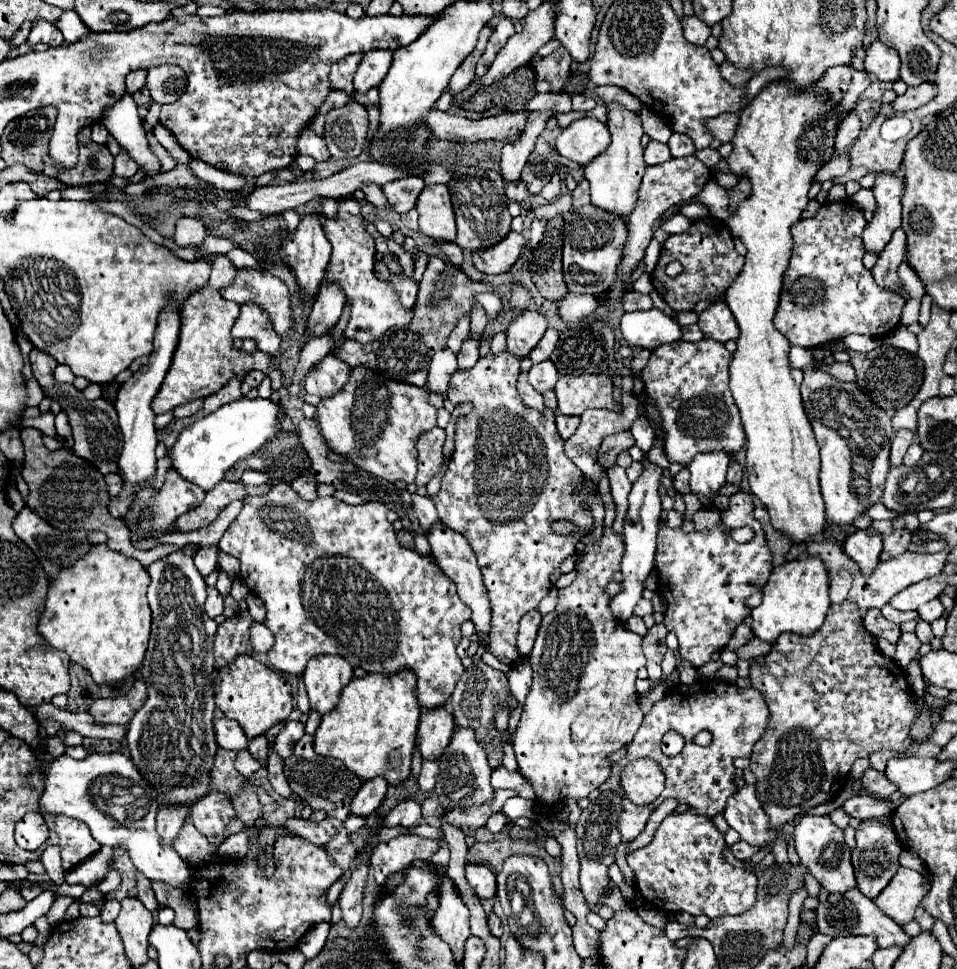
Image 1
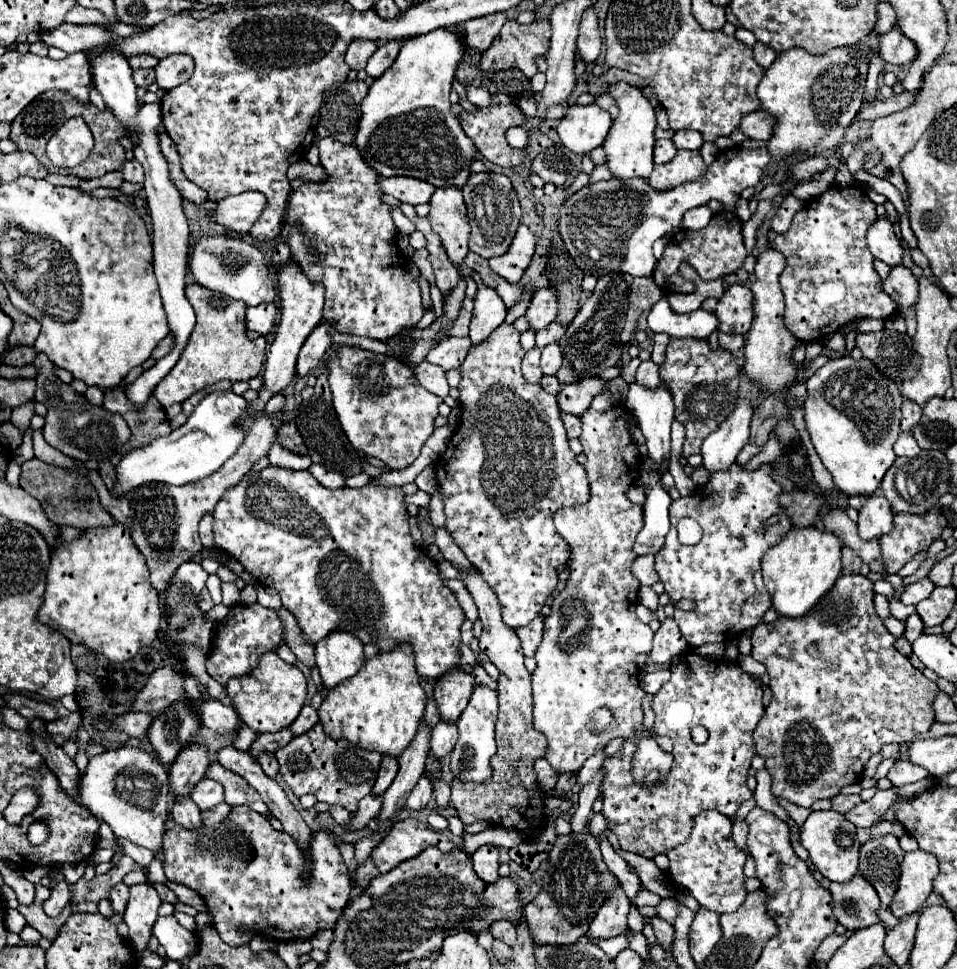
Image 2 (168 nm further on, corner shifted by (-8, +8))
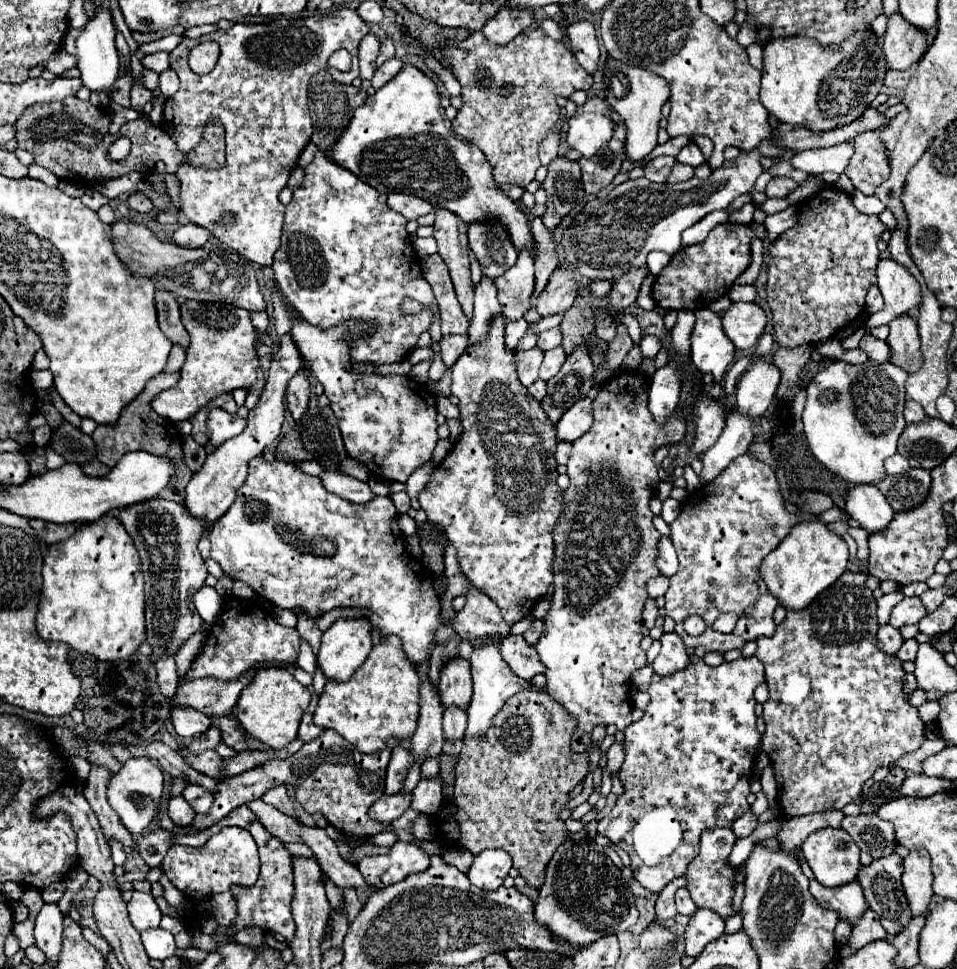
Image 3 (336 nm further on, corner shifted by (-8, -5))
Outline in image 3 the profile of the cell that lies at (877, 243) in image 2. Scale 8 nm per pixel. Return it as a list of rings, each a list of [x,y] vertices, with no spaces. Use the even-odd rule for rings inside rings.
[[[884,259],[878,263],[876,275],[884,299],[884,309],[870,315],[868,327],[888,325],[892,319],[912,315],[914,309],[920,307],[920,285],[902,265],[896,265],[892,259]]]

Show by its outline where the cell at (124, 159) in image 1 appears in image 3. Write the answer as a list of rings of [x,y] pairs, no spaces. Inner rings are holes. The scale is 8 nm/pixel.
[[[134,193],[130,199],[128,199],[128,207],[132,209],[132,211],[138,211],[138,213],[150,213],[152,209],[154,209],[154,205],[152,205],[152,201],[148,199],[148,197],[144,197],[142,193]]]

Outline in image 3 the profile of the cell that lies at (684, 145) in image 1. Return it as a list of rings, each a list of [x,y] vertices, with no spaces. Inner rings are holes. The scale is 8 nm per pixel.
[[[690,143],[690,145],[686,145],[680,153],[678,153],[678,157],[676,157],[680,163],[686,163],[686,165],[690,165],[690,167],[698,167],[698,165],[702,165],[706,159],[704,159],[704,155],[702,155],[702,151],[698,149],[698,145],[696,143]]]

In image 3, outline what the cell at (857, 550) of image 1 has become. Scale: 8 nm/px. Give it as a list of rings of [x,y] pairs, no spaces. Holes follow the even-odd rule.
[[[854,485],[846,497],[846,513],[860,523],[868,533],[886,529],[894,509],[876,485]]]

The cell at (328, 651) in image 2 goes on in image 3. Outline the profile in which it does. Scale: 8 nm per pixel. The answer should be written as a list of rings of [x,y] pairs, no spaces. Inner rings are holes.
[[[340,617],[324,631],[320,653],[318,653],[318,665],[328,679],[348,681],[354,675],[354,671],[364,663],[364,659],[368,657],[368,653],[372,649],[370,629],[372,627],[370,627],[368,617],[354,617],[354,619]]]

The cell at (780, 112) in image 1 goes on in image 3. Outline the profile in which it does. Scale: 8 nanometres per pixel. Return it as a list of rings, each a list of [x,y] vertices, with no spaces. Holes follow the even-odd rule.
[[[868,27],[866,31],[856,31],[852,37],[838,45],[822,47],[818,41],[808,37],[782,37],[772,39],[764,45],[764,69],[762,69],[762,87],[760,101],[768,111],[788,125],[804,125],[814,131],[836,129],[836,125],[848,125],[864,109],[870,107],[872,99],[880,93],[886,75],[886,59],[882,53],[882,43]]]

